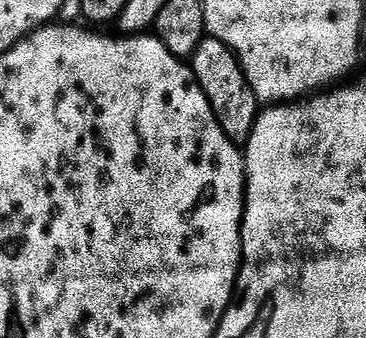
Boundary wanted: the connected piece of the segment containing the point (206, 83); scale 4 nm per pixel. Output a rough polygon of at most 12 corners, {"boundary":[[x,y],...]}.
{"boundary":[[206,35],[191,67],[223,134],[244,146],[259,101],[237,55]]}

